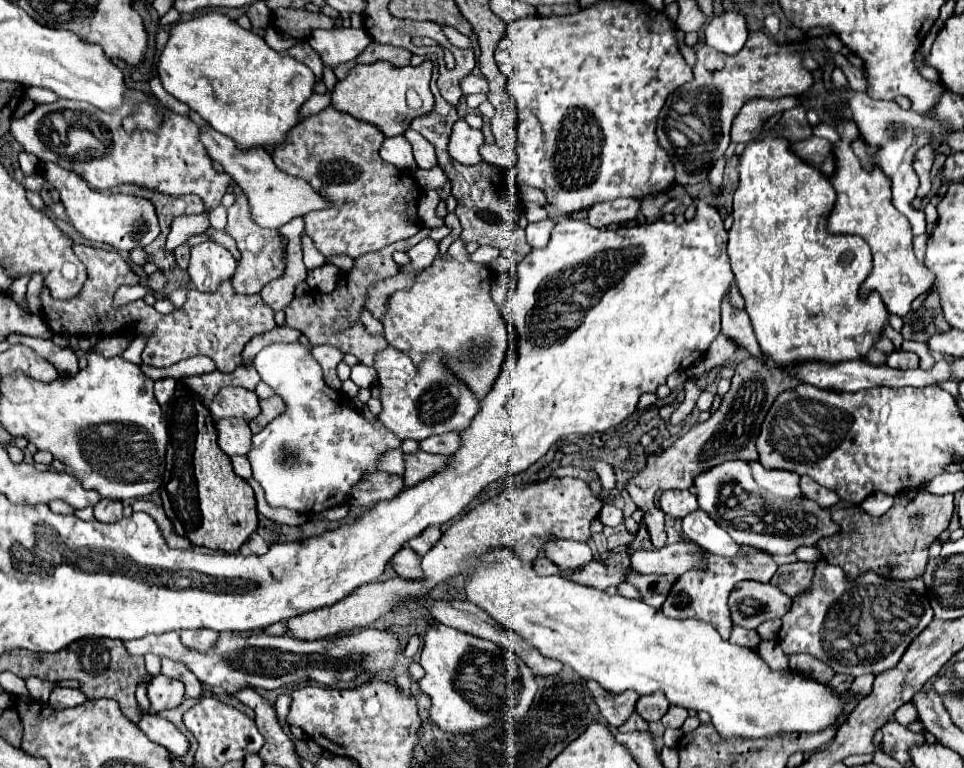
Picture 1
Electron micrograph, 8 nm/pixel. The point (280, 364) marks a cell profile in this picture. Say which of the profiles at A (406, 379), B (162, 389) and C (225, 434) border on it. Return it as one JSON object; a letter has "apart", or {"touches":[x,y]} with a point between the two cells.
{"A":{"touches":[388,430]},"B":"apart","C":{"touches":[250,445]}}

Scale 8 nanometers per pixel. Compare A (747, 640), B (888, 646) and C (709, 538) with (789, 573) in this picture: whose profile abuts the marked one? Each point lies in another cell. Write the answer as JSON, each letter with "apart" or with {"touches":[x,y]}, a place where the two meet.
{"A":"apart","B":{"touches":[810,586]},"C":"apart"}

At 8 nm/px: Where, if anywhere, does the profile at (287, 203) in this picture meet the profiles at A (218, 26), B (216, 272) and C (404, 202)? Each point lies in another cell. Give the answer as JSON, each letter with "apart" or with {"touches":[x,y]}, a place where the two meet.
{"A":{"touches":[232,139]},"B":"apart","C":{"touches":[307,182]}}

